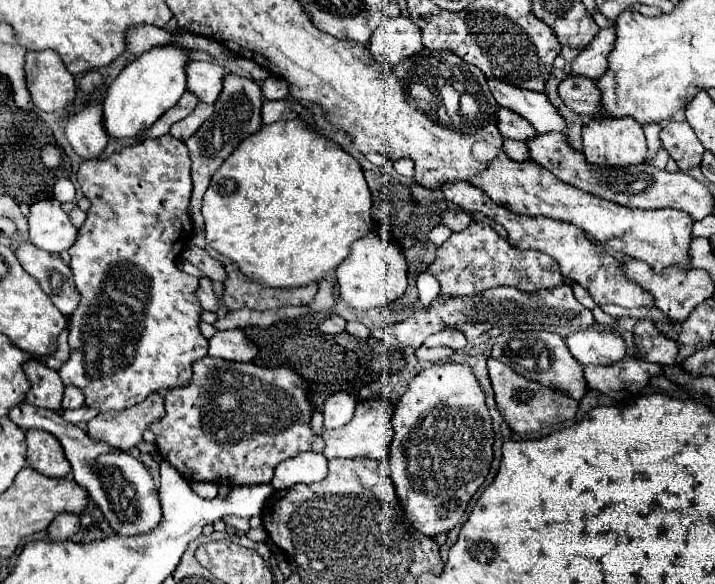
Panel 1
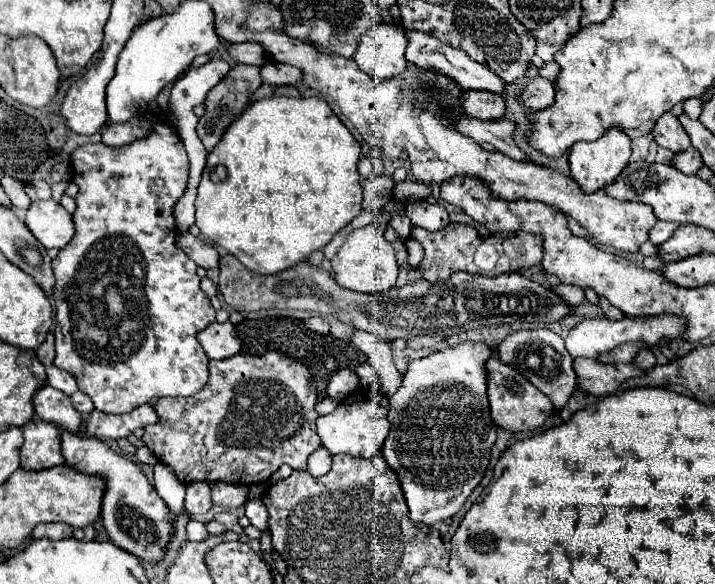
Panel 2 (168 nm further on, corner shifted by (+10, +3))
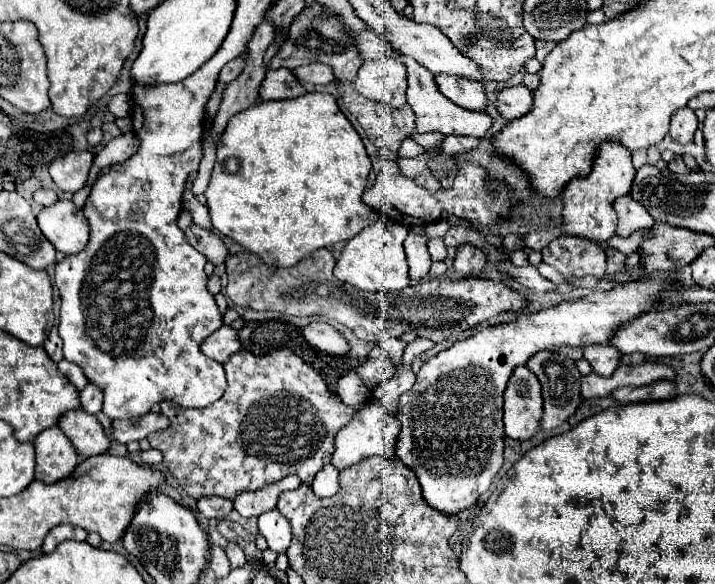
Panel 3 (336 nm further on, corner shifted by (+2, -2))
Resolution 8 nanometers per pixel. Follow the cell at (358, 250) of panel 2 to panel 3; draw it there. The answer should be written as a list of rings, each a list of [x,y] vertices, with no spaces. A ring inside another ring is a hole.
[[[377,221],[365,227],[343,247],[341,257],[335,265],[337,279],[363,291],[401,291],[409,287],[411,281],[407,275],[407,261],[403,251],[405,237],[407,237],[407,227],[401,223]]]

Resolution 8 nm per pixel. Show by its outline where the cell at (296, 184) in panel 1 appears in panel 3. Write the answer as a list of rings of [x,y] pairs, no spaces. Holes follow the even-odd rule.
[[[305,93],[303,97],[289,99],[289,101],[267,101],[267,103],[263,101],[259,105],[251,105],[249,109],[243,109],[229,119],[227,129],[225,129],[225,133],[223,133],[219,145],[217,145],[215,169],[213,169],[209,187],[205,191],[205,197],[209,201],[207,207],[209,207],[209,215],[211,215],[211,225],[221,235],[233,239],[243,249],[255,253],[265,265],[269,265],[269,267],[293,267],[303,257],[311,255],[313,251],[317,251],[321,247],[331,247],[337,241],[347,241],[347,239],[355,237],[361,229],[365,229],[365,225],[381,221],[381,215],[377,211],[373,211],[369,205],[365,205],[363,199],[361,199],[365,185],[367,185],[369,171],[371,171],[371,159],[365,151],[365,145],[363,145],[359,133],[349,123],[349,119],[339,111],[333,95],[329,95],[329,93]]]

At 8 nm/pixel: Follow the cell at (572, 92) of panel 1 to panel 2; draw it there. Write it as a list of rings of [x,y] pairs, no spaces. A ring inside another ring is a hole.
[[[537,76],[537,78],[529,80],[529,84],[523,86],[519,100],[523,102],[523,106],[527,106],[527,110],[543,110],[549,104],[553,104],[555,88],[549,80]]]

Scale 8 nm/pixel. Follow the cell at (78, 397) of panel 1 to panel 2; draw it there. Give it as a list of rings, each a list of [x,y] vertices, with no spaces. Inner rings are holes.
[[[49,366],[47,368],[47,376],[49,376],[49,384],[61,392],[65,392],[67,396],[73,394],[77,390],[77,382],[73,380],[73,376],[57,366]]]

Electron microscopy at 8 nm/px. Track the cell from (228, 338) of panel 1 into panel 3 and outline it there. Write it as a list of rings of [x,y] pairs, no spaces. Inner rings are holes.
[[[221,325],[215,333],[211,333],[203,343],[201,343],[201,351],[219,361],[219,363],[225,363],[233,353],[237,353],[241,349],[241,341],[239,341],[239,335],[233,327],[229,325]]]

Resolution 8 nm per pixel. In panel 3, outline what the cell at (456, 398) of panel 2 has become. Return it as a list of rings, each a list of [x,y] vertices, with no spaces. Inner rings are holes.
[[[651,273],[649,277],[637,283],[625,283],[613,287],[611,291],[593,291],[589,297],[579,301],[561,303],[557,307],[543,309],[531,317],[519,317],[511,323],[485,327],[477,331],[473,337],[457,341],[453,347],[441,351],[423,363],[417,373],[415,385],[411,391],[403,393],[399,399],[397,419],[401,421],[401,433],[395,445],[395,455],[401,463],[405,463],[419,479],[423,489],[425,503],[445,515],[457,515],[477,503],[477,499],[487,493],[493,477],[503,465],[503,391],[505,385],[517,365],[523,365],[531,353],[537,351],[557,351],[561,345],[593,345],[593,343],[609,343],[615,329],[631,321],[633,317],[655,309],[659,303],[659,293],[665,283],[677,283],[675,273]]]

